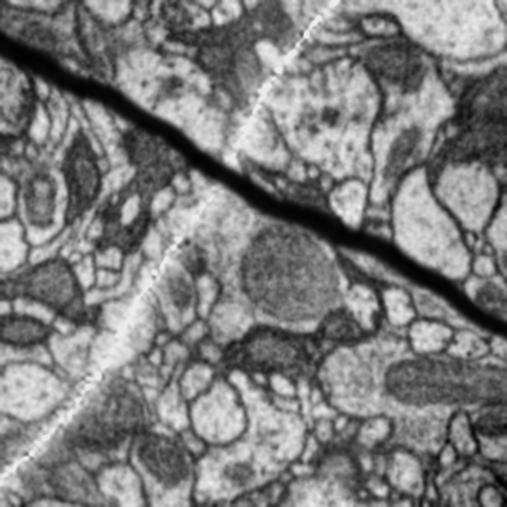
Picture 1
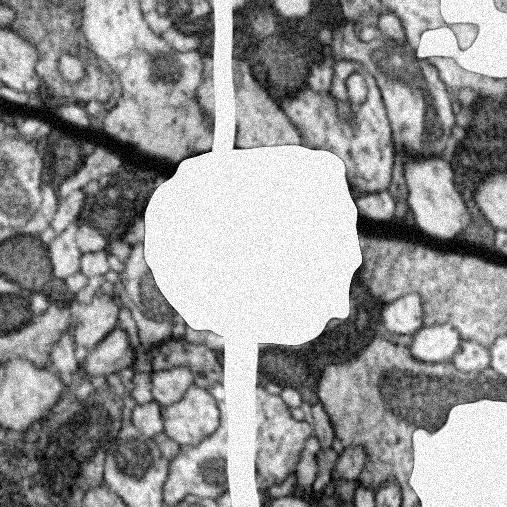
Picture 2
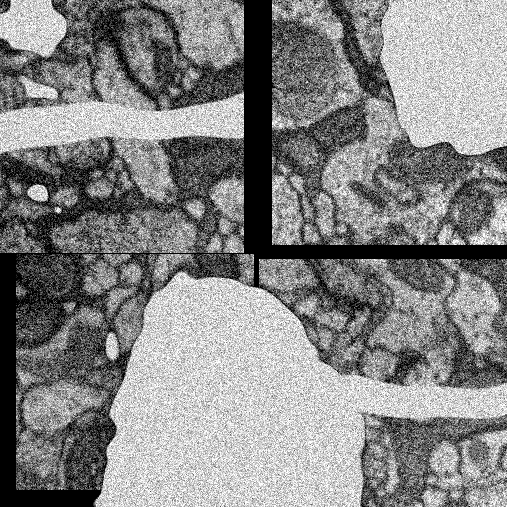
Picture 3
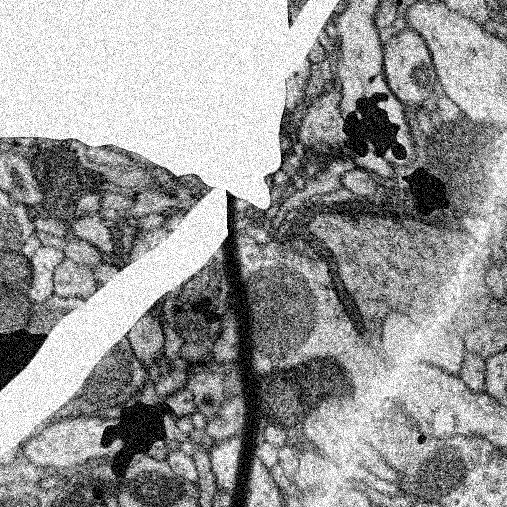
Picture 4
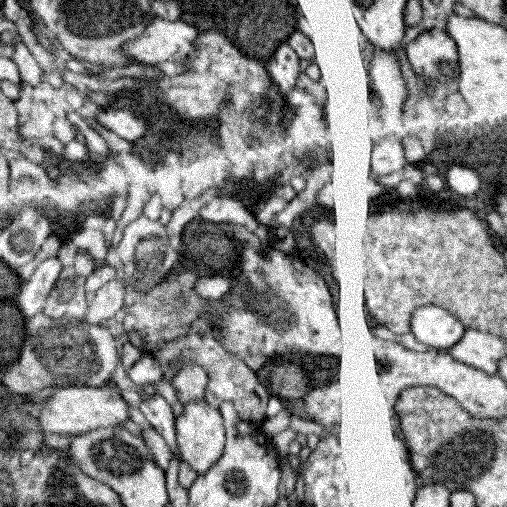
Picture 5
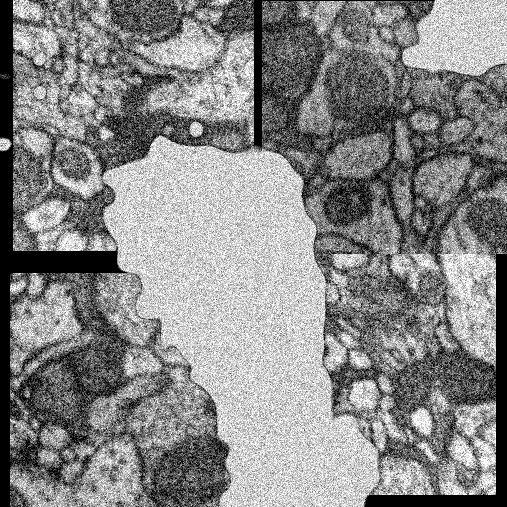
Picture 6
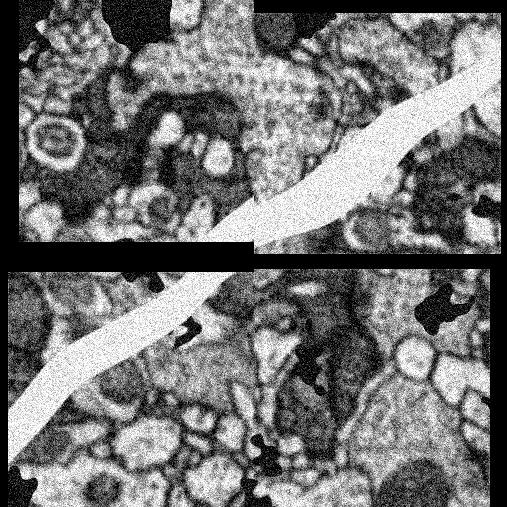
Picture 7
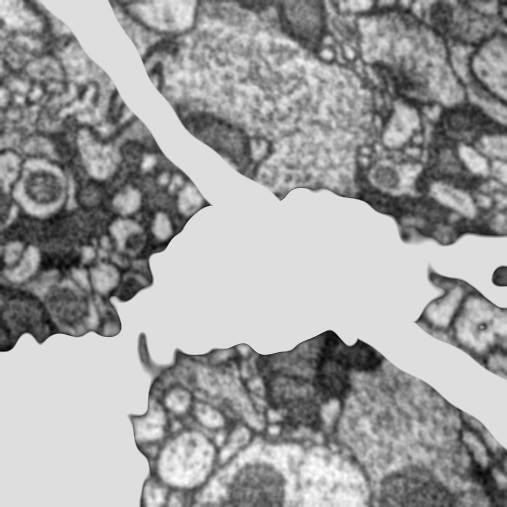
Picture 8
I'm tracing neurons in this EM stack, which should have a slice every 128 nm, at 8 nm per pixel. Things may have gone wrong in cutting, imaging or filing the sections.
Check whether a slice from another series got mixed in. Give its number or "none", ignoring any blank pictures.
none

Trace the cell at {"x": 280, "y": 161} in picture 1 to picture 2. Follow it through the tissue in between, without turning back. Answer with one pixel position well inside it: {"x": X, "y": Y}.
{"x": 264, "y": 132}

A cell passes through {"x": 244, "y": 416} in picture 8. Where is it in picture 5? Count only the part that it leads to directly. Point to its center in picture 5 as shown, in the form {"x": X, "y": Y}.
{"x": 163, "y": 312}

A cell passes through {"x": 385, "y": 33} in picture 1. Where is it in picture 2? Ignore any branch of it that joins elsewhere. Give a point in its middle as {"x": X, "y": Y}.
{"x": 389, "y": 24}

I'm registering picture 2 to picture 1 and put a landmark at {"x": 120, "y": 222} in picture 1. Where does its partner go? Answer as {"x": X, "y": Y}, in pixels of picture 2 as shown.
{"x": 105, "y": 204}

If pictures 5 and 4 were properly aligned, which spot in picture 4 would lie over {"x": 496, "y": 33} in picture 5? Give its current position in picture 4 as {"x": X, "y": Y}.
{"x": 471, "y": 23}

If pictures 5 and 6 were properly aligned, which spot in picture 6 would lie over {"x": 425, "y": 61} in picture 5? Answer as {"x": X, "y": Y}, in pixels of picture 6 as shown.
{"x": 405, "y": 290}

